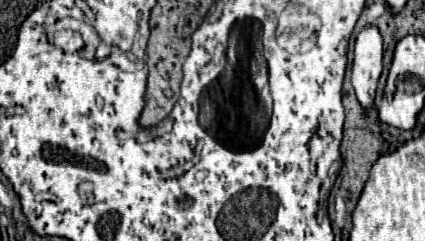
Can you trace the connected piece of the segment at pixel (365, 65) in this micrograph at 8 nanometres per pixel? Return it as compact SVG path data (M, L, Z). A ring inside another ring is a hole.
M365 27L357 35L355 41L355 59L353 59L353 73L351 81L357 93L357 99L363 107L373 105L377 79L381 75L381 59L383 59L383 39L377 27Z

